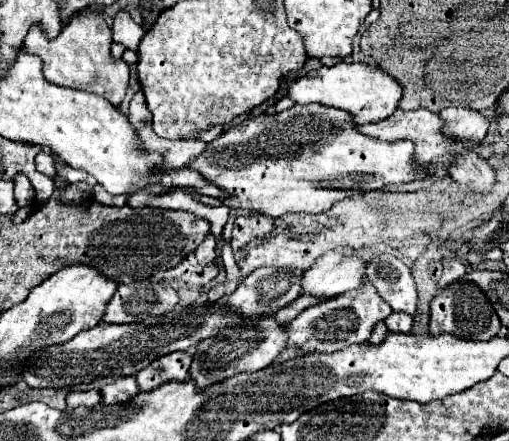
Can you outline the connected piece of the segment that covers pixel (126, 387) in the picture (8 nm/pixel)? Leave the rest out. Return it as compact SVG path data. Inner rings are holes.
M120 377L114 383L100 389L102 401L108 403L108 405L130 401L138 391L140 389L138 389L138 383L136 383L136 377Z

